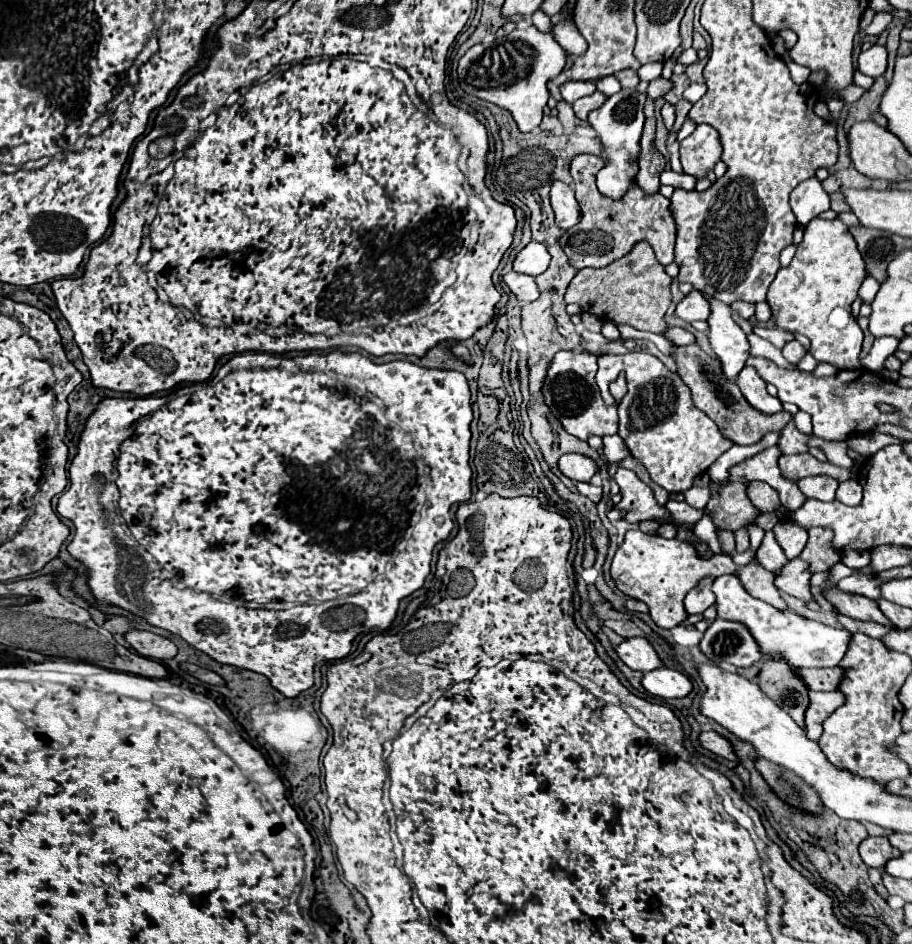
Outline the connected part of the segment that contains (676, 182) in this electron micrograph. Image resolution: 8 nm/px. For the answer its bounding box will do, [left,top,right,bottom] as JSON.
[661,170,687,188]

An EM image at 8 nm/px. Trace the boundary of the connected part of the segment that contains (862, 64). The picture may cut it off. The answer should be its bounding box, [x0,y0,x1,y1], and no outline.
[857,44,887,78]

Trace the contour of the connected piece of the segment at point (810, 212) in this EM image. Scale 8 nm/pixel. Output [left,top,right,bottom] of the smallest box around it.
[791,176,830,226]

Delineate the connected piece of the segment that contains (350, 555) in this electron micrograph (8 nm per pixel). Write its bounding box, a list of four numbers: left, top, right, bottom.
[57,350,473,698]

